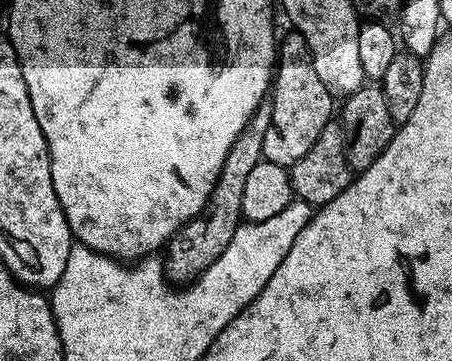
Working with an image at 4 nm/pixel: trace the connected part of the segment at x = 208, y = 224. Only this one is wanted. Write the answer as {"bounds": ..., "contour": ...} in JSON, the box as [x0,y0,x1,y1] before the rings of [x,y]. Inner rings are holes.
{"bounds":[164,102,272,286],"contour":[[[263,102],[258,105],[252,118],[248,118],[236,142],[232,142],[232,150],[228,150],[228,158],[224,158],[224,166],[204,210],[200,210],[196,218],[192,218],[183,228],[178,229],[165,245],[164,271],[167,280],[178,286],[185,286],[197,280],[204,270],[208,270],[208,266],[212,266],[212,262],[216,262],[216,258],[220,258],[220,254],[224,254],[228,242],[232,242],[232,234],[236,234],[242,220],[240,198],[244,194],[244,181],[248,179],[252,166],[262,161],[264,134],[271,131],[271,128],[272,106]]]}

